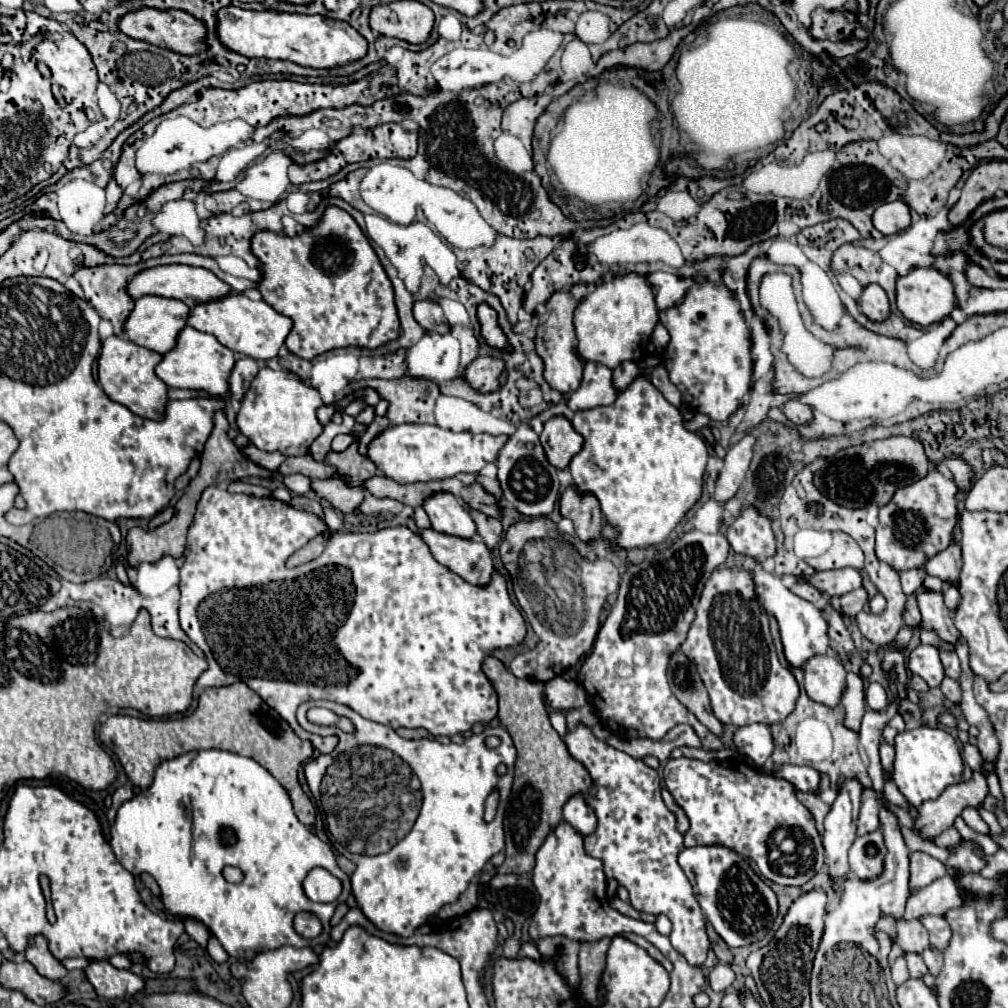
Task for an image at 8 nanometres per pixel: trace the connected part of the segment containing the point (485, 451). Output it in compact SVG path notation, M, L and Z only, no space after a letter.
M403 424L391 426L369 444L369 458L395 482L431 482L453 478L461 472L477 474L489 462L495 462L497 452L503 448L509 436L451 432L429 424Z

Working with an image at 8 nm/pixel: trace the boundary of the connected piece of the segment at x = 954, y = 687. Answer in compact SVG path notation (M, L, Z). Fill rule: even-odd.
M945 678L943 684L941 684L941 692L943 692L953 704L959 704L959 702L961 702L961 686L959 686L957 680Z

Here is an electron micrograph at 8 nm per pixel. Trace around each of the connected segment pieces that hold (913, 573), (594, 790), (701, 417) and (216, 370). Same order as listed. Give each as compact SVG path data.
M919 568L919 570L909 570L909 572L903 572L903 574L901 574L901 586L903 586L903 592L905 592L905 596L911 596L911 594L915 594L915 592L917 592L917 588L921 586L923 578L925 578L925 572L923 572L923 568Z
M585 724L567 730L563 742L593 780L585 802L597 816L597 830L585 836L587 854L603 860L607 878L615 878L629 890L629 904L635 910L655 916L665 914L673 924L669 936L673 948L681 952L691 966L703 966L711 946L705 932L705 916L691 882L677 864L677 856L685 846L683 836L675 828L675 816L663 804L659 774L645 766L643 760L635 760L595 738L593 730Z
M693 414L693 418L691 418L691 420L683 420L683 424L685 424L687 430L697 432L699 428L703 428L703 426L709 424L709 418L707 418L705 414Z
M187 326L177 338L177 346L163 356L161 364L155 368L155 374L167 386L173 386L173 388L203 390L213 396L223 396L229 390L227 380L233 366L235 366L235 354L229 348L225 348L215 336Z

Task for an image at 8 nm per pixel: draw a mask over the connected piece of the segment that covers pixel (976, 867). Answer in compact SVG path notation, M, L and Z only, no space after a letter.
M963 840L959 846L955 846L951 850L951 856L949 856L947 864L953 866L957 870L957 874L967 874L967 872L975 872L977 874L985 866L985 862L981 858L977 858L975 848L977 848L975 842Z

